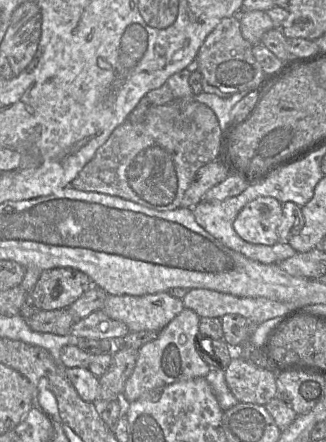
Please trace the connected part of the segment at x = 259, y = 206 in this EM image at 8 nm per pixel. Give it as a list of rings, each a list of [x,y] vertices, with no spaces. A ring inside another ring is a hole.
[[[258,197],[237,215],[233,228],[246,242],[272,246],[278,242],[277,228],[283,204],[272,197]]]

